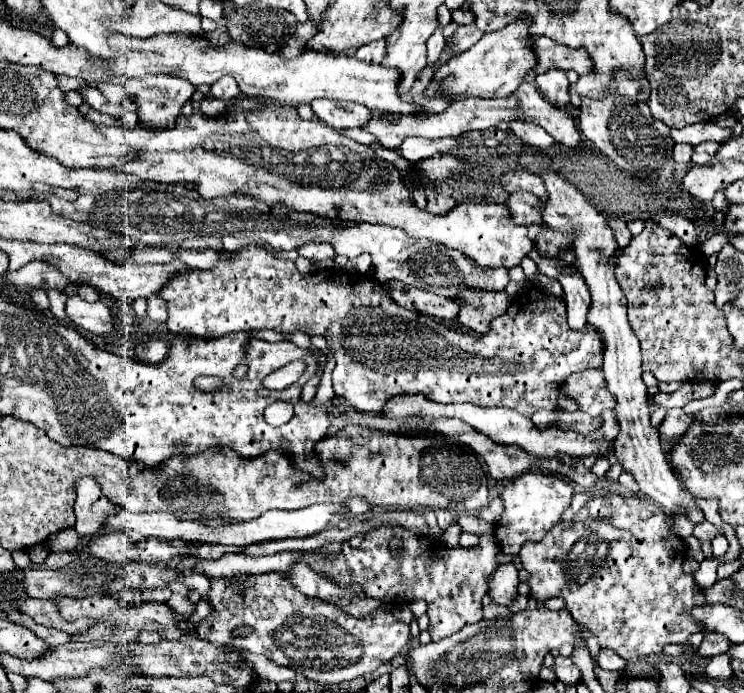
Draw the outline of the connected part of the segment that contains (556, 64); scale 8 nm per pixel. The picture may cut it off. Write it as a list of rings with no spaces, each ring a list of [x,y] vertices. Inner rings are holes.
[[[549,37],[535,39],[535,53],[537,53],[537,67],[533,70],[536,74],[545,73],[549,69],[563,69],[575,71],[577,75],[593,73],[593,63],[589,53],[581,49],[571,49],[563,43],[557,43]]]

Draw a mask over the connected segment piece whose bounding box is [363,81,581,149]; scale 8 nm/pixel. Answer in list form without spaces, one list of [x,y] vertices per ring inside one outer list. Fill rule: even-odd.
[[[523,81],[519,85],[519,89],[515,91],[515,95],[509,95],[507,99],[453,99],[451,105],[441,111],[441,113],[427,113],[421,117],[415,115],[399,115],[399,121],[393,123],[389,117],[385,115],[373,115],[371,121],[363,127],[363,131],[369,131],[377,137],[379,145],[383,147],[399,147],[401,141],[405,137],[425,137],[425,139],[441,139],[441,137],[459,137],[467,131],[483,131],[489,127],[495,127],[497,123],[505,121],[509,123],[511,119],[523,119],[529,123],[535,123],[539,127],[543,127],[555,141],[563,143],[565,147],[577,147],[581,137],[577,133],[577,127],[573,123],[573,119],[563,111],[557,109],[553,103],[549,103],[547,99],[543,99],[543,95],[537,91],[537,87],[529,81]]]

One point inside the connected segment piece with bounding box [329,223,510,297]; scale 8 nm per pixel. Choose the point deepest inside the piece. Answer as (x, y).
(430, 267)

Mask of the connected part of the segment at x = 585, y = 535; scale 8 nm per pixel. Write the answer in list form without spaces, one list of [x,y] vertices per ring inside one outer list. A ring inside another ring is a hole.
[[[619,495],[593,499],[585,505],[581,517],[571,523],[561,521],[539,543],[525,543],[521,563],[529,573],[531,595],[539,603],[549,597],[563,597],[573,619],[589,627],[597,635],[601,647],[613,649],[627,663],[633,663],[641,657],[661,653],[665,645],[681,643],[691,633],[699,631],[695,619],[691,619],[691,607],[695,607],[695,603],[705,603],[705,597],[697,591],[699,585],[693,575],[681,569],[685,561],[685,543],[671,531],[667,513],[647,497],[631,497],[623,505],[619,499]]]

